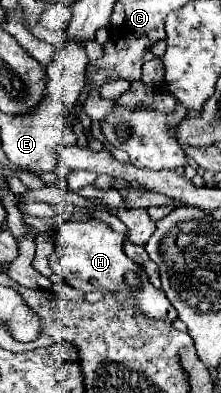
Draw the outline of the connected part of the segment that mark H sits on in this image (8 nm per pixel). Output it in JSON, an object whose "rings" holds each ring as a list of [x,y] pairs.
{"rings":[[[89,219],[89,221],[65,221],[57,229],[55,237],[55,251],[49,255],[49,265],[51,269],[65,279],[71,287],[89,293],[89,291],[113,291],[121,299],[129,295],[129,289],[123,287],[123,275],[127,271],[137,271],[143,275],[143,267],[133,263],[127,253],[123,251],[125,235],[113,231],[109,225]]]}

